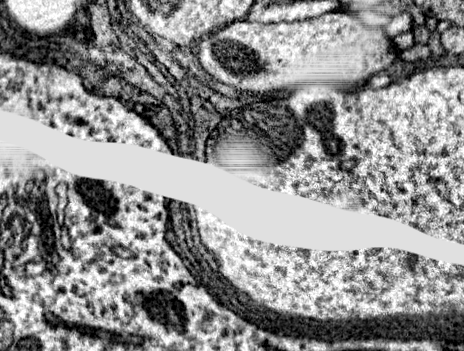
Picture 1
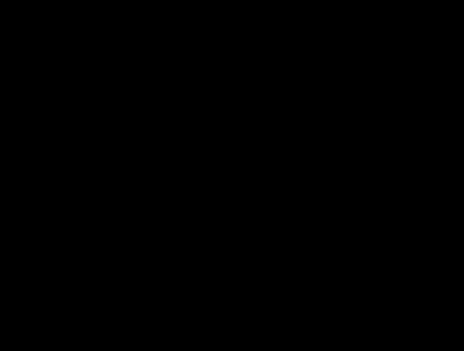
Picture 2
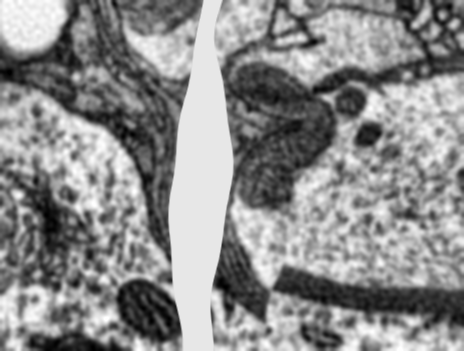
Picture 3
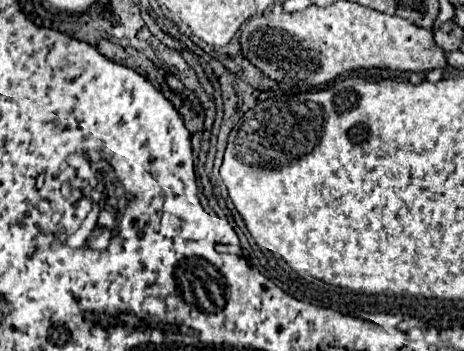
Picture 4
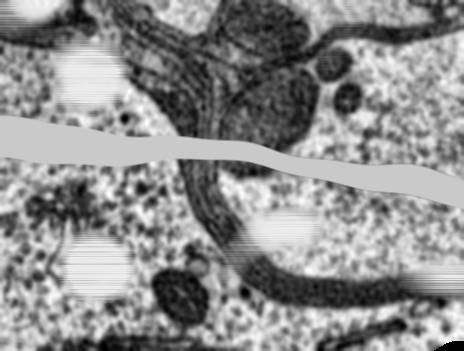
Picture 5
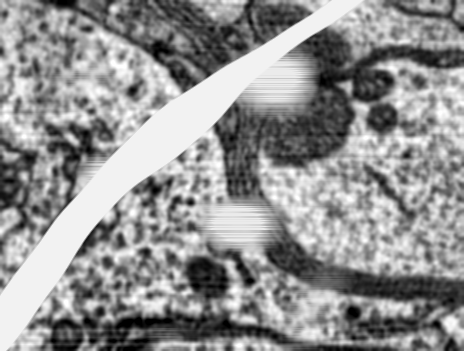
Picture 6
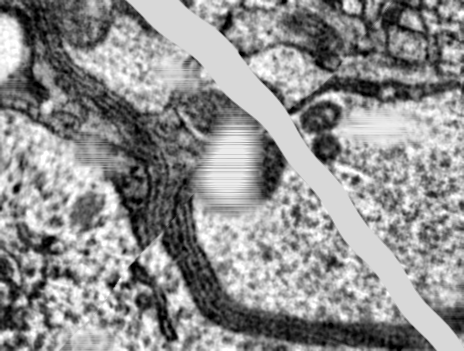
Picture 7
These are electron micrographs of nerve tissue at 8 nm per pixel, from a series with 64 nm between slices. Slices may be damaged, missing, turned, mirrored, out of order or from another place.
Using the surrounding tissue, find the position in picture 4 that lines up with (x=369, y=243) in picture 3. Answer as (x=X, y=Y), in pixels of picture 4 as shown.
(x=366, y=246)

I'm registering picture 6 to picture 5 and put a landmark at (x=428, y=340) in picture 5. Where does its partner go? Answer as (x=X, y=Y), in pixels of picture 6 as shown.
(x=437, y=344)

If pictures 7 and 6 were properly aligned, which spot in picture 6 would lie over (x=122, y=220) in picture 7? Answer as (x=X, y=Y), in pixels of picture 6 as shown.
(x=219, y=149)

